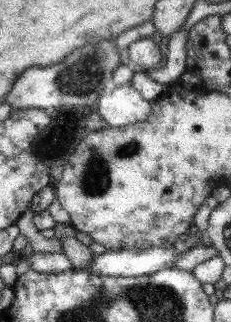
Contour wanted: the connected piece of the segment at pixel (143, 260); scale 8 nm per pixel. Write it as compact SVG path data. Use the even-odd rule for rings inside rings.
M150 247L146 250L140 249L122 249L122 250L105 250L102 254L96 254L92 256L92 262L86 266L86 268L80 268L79 270L88 271L90 275L100 276L119 276L119 277L142 277L154 274L162 270L162 268L172 268L174 260L180 256L180 249L162 248L162 247Z

